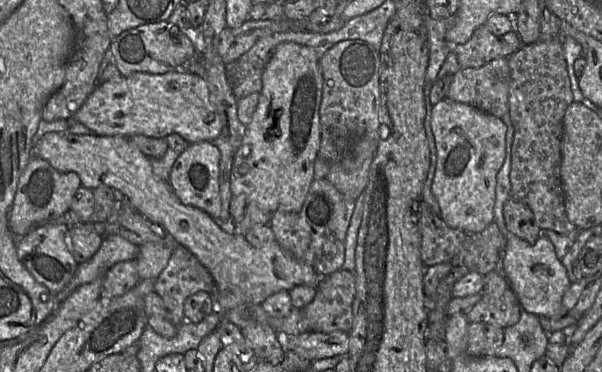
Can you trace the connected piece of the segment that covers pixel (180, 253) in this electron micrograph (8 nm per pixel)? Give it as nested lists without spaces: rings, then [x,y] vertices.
[[[182,245],[172,249],[166,267],[154,279],[154,291],[162,298],[174,325],[186,321],[183,308],[189,296],[213,290],[214,279],[210,272]]]

